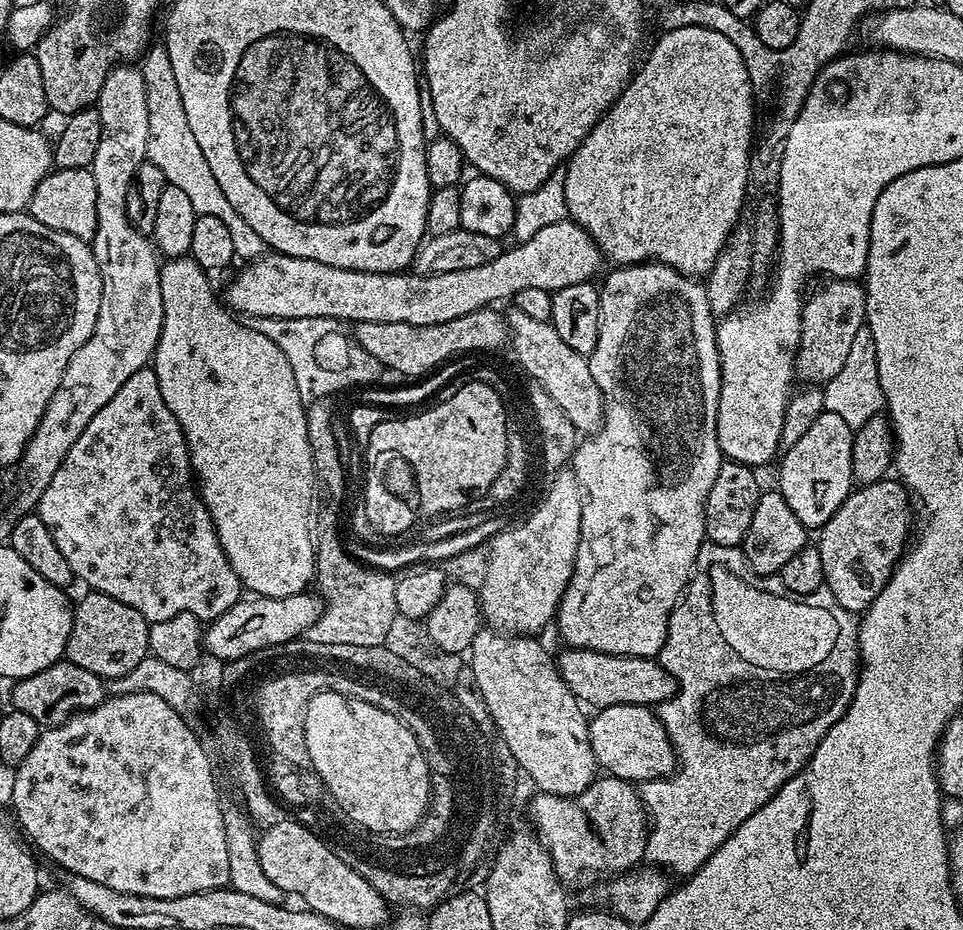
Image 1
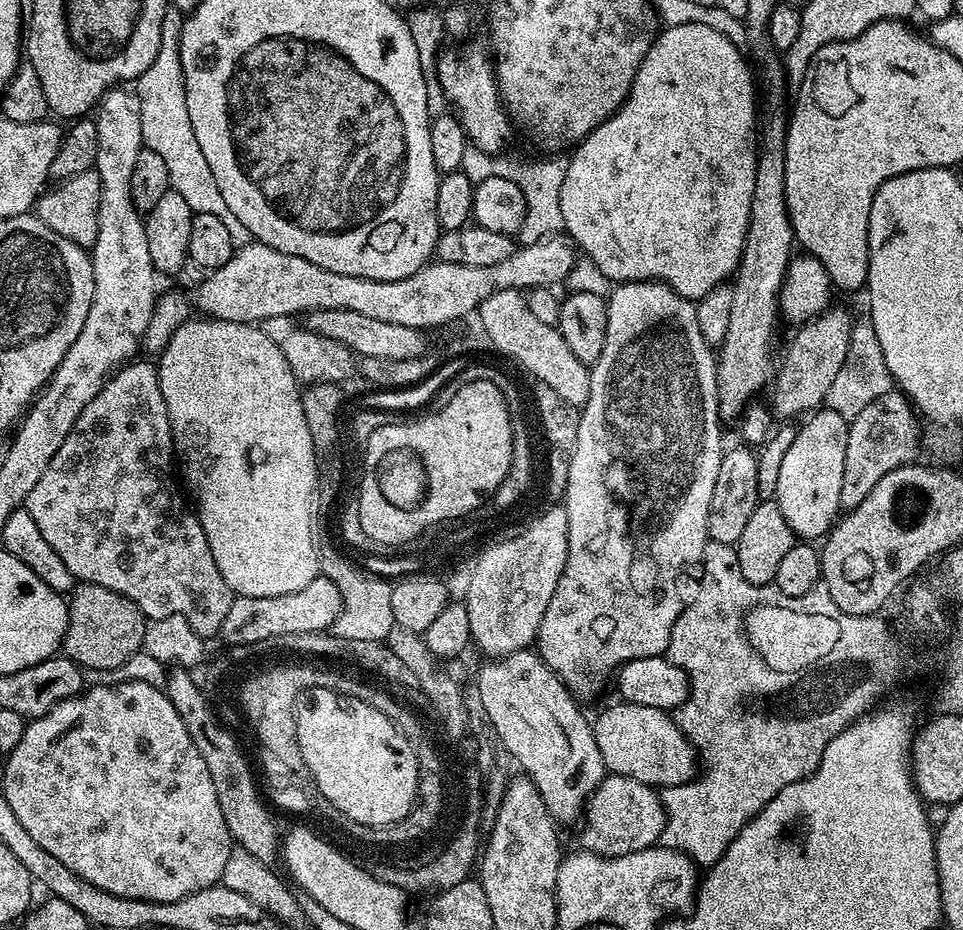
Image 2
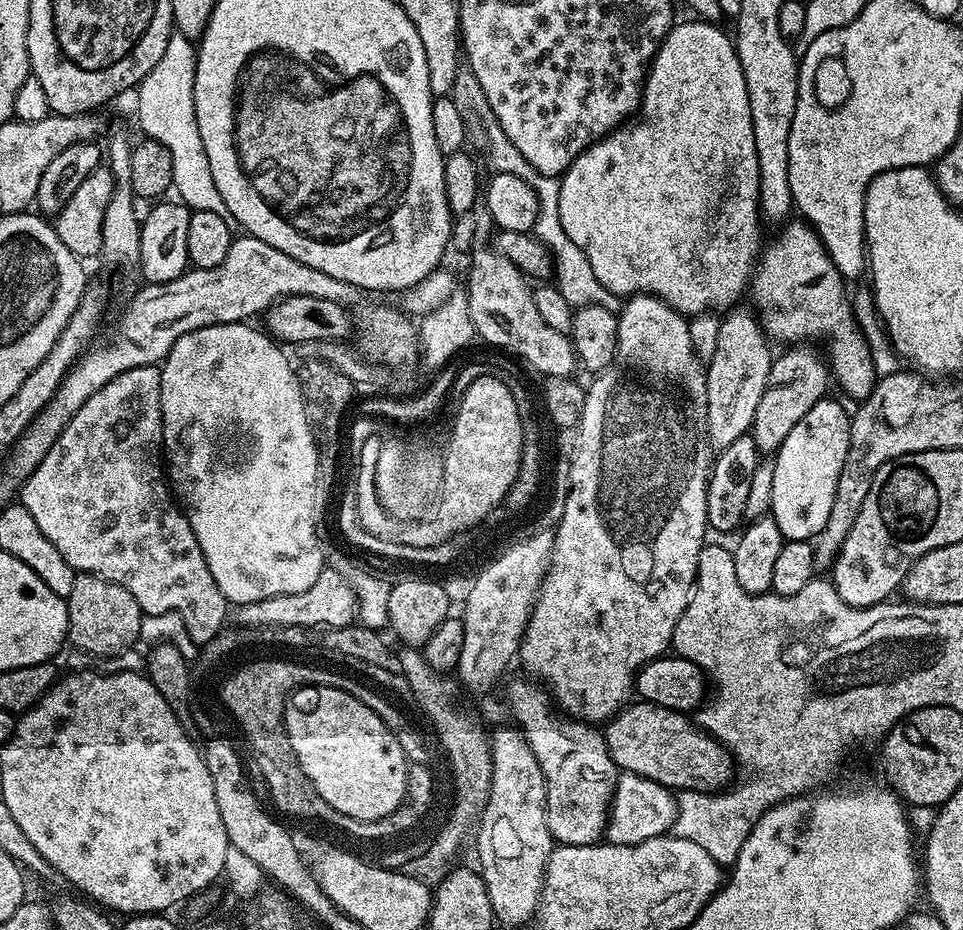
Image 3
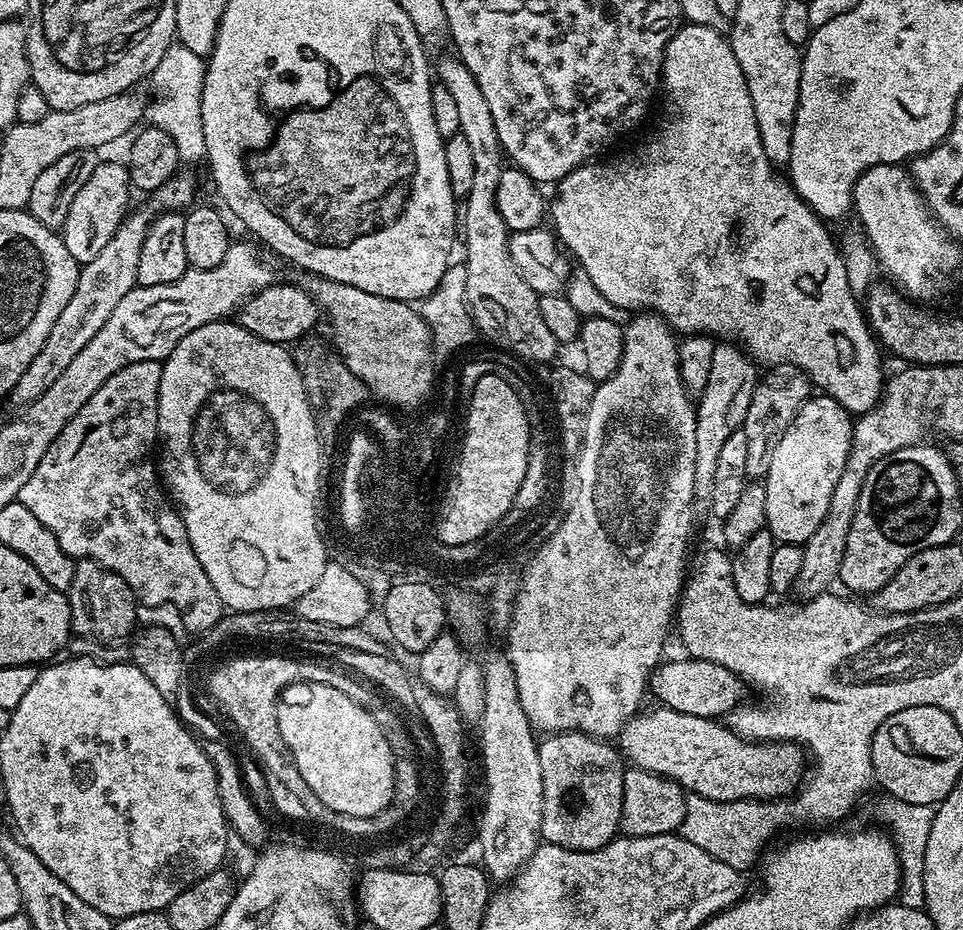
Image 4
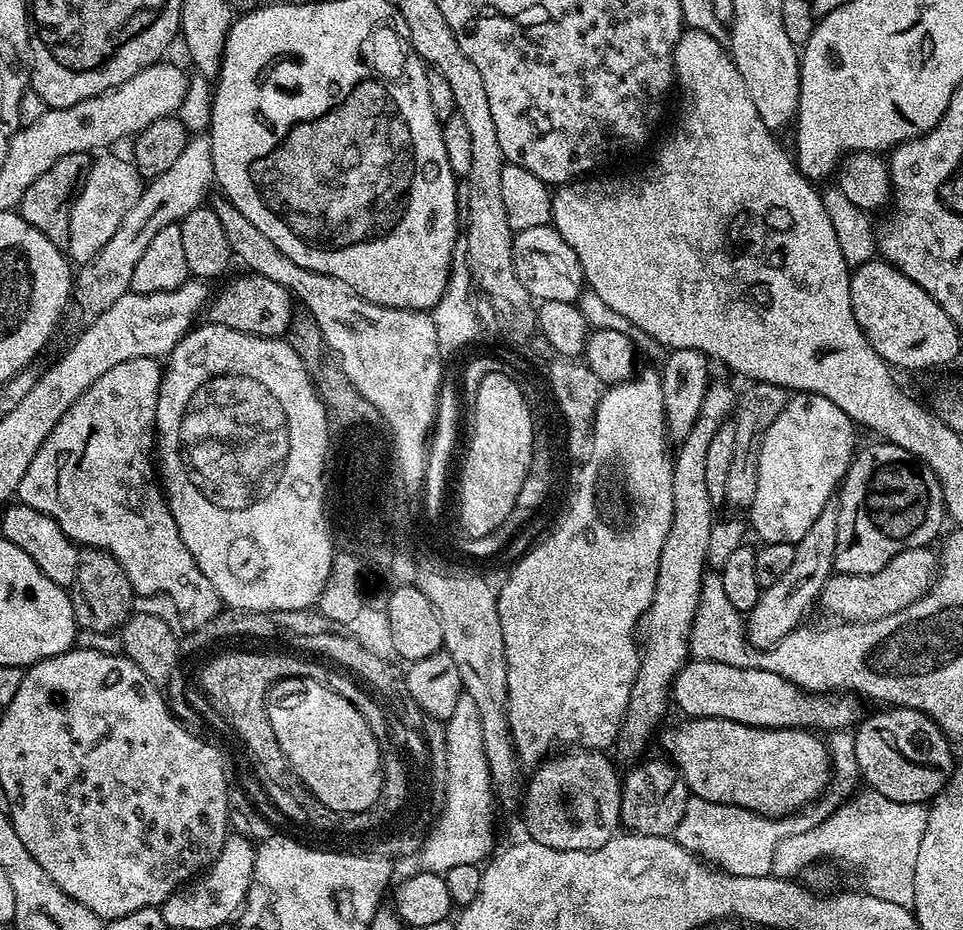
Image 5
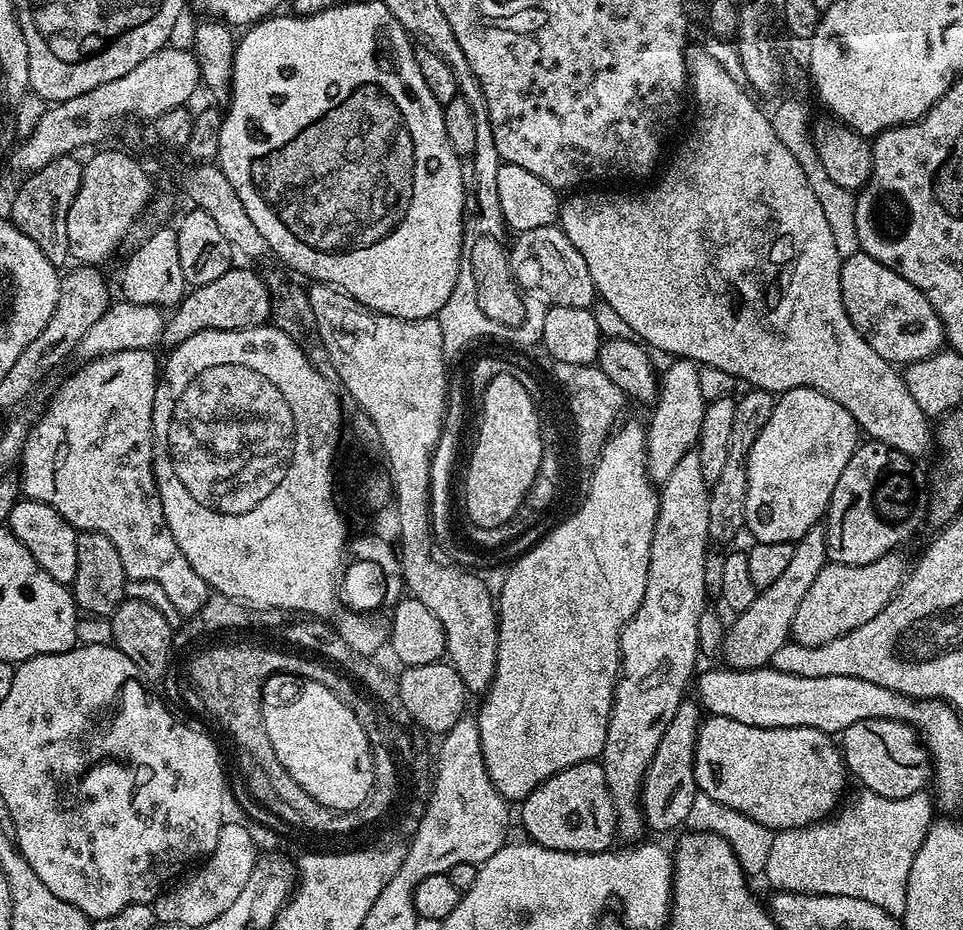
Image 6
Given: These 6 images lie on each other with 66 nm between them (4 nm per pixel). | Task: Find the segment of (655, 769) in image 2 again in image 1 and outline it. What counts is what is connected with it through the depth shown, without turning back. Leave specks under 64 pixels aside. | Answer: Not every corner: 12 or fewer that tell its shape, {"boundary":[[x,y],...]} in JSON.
{"boundary":[[606,706],[588,725],[597,765],[629,782],[678,761],[659,715]]}

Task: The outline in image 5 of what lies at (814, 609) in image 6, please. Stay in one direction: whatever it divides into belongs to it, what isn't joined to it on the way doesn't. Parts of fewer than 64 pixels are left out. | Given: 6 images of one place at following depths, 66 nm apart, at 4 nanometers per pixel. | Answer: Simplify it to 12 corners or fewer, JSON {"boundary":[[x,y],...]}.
{"boundary":[[931,547],[874,574],[834,574],[819,607],[840,622],[881,620],[932,587]]}

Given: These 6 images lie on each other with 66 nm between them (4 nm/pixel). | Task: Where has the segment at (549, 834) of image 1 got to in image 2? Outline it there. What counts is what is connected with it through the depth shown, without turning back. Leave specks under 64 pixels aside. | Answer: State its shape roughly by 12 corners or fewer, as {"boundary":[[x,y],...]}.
{"boundary":[[608,774],[582,813],[579,844],[599,856],[653,847],[660,792]]}

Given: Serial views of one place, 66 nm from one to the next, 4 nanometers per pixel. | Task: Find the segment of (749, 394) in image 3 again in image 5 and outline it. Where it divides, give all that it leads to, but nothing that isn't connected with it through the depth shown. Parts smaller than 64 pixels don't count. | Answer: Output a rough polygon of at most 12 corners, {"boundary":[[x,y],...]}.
{"boundary":[[713,379],[674,456],[674,514],[614,745],[645,755],[670,709],[706,571],[706,450],[737,389]]}

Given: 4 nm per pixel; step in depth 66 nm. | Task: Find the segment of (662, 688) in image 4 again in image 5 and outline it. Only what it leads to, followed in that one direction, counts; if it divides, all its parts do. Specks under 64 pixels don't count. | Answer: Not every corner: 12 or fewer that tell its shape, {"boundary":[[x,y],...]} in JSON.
{"boundary":[[689,659],[670,700],[688,718],[835,734],[847,690],[809,692],[765,668]]}

